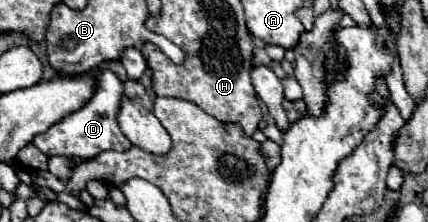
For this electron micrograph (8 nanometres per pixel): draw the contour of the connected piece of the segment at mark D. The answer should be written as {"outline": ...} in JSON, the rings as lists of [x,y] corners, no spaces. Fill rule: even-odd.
{"outline":[[[100,70],[96,76],[96,88],[94,96],[86,102],[82,110],[72,112],[70,116],[62,118],[54,126],[50,126],[44,134],[38,134],[34,138],[34,144],[40,148],[40,144],[48,144],[48,156],[56,154],[100,154],[104,150],[128,150],[132,144],[130,140],[120,132],[116,114],[120,106],[120,94],[122,94],[122,82],[112,70]]]}

